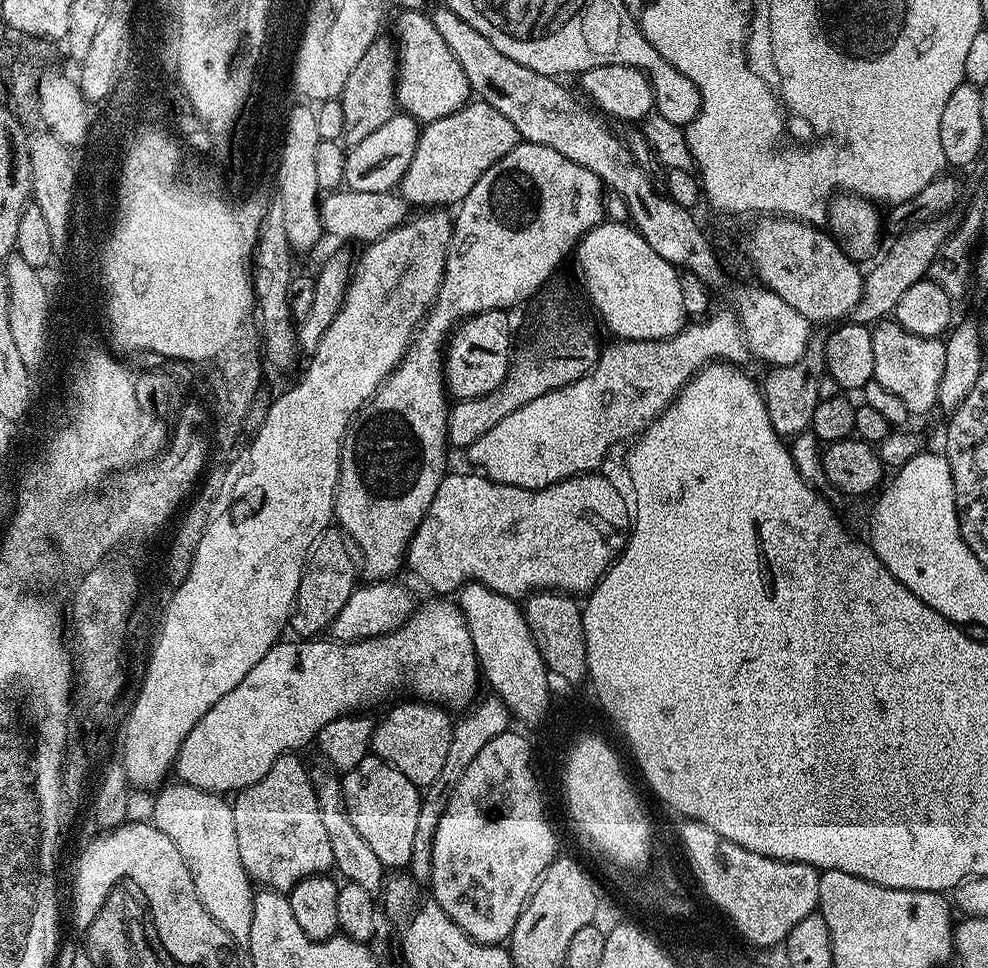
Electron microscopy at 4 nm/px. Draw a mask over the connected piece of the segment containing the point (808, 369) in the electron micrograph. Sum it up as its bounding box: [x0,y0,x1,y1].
[762,334,825,438]

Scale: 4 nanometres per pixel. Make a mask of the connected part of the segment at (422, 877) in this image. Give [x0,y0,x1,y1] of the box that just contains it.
[406,694,510,886]

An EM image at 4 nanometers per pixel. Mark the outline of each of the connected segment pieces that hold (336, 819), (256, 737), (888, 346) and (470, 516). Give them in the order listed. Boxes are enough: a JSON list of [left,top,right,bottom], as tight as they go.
[[311,767,386,894],[175,598,482,794],[871,320,946,416],[406,472,630,598]]

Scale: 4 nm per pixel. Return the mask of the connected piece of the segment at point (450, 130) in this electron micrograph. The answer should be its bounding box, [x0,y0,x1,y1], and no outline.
[398,100,519,208]

